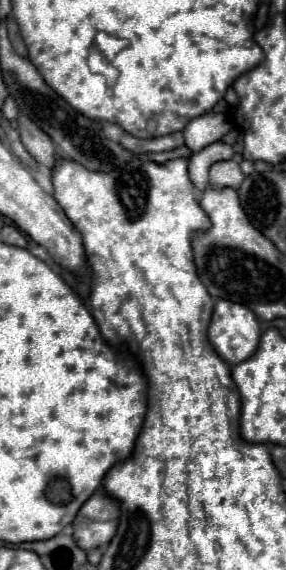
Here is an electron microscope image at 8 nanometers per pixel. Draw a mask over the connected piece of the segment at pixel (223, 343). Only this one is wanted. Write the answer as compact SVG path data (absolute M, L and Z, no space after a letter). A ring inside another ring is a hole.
M227 299L217 301L209 325L209 341L229 365L247 359L255 351L259 335L259 319L249 307Z

